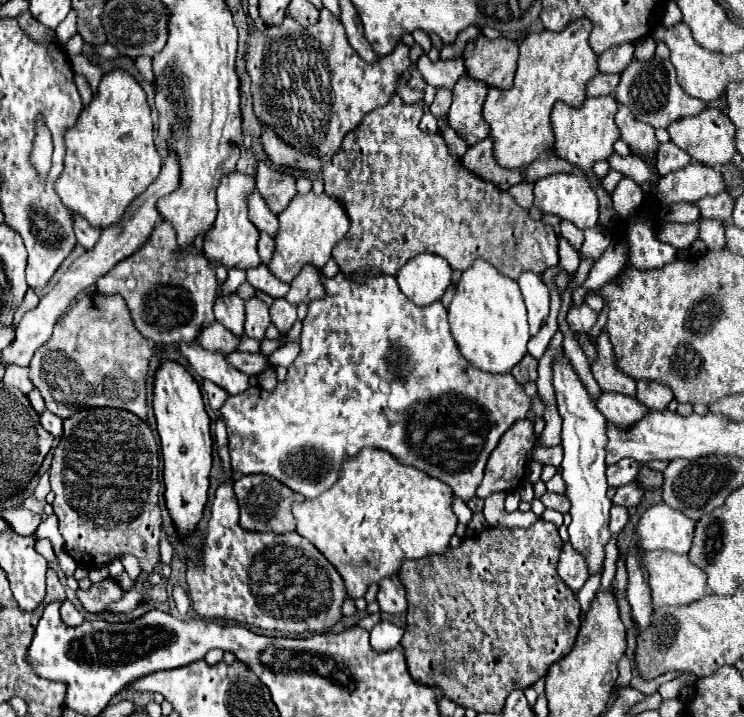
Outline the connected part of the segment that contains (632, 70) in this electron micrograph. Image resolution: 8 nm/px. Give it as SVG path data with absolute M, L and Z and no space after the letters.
M654 57L652 61L644 61L644 63L632 59L630 65L620 73L620 83L616 87L614 99L622 105L628 105L628 109L632 109L632 115L638 121L644 121L656 129L668 127L668 123L676 119L698 115L700 111L706 109L704 101L690 97L678 85L674 65L668 59L658 59L658 57Z

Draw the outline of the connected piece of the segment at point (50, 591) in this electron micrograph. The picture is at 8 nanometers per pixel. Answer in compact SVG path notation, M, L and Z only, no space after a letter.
M48 569L48 575L46 575L46 599L42 601L42 605L48 605L52 601L64 601L66 599L66 593L64 593L64 587L62 583L58 581L58 575L54 569Z

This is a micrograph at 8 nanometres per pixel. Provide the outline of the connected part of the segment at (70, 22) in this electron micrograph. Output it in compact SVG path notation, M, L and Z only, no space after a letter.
M70 11L68 17L56 27L56 37L60 43L66 43L72 35L76 35L76 11Z

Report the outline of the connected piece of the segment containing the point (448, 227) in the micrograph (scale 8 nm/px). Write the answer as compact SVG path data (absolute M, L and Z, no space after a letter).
M394 95L388 105L368 113L364 121L346 135L342 149L328 161L322 159L324 193L336 197L350 219L346 237L334 247L332 259L344 277L354 279L360 271L396 275L398 269L418 253L434 253L448 261L452 269L466 271L476 259L484 259L510 279L532 271L542 275L548 267L558 265L558 237L550 225L536 221L506 191L466 171L458 159L448 155L448 147L440 133L426 135L418 129L422 117L422 101L404 105Z

